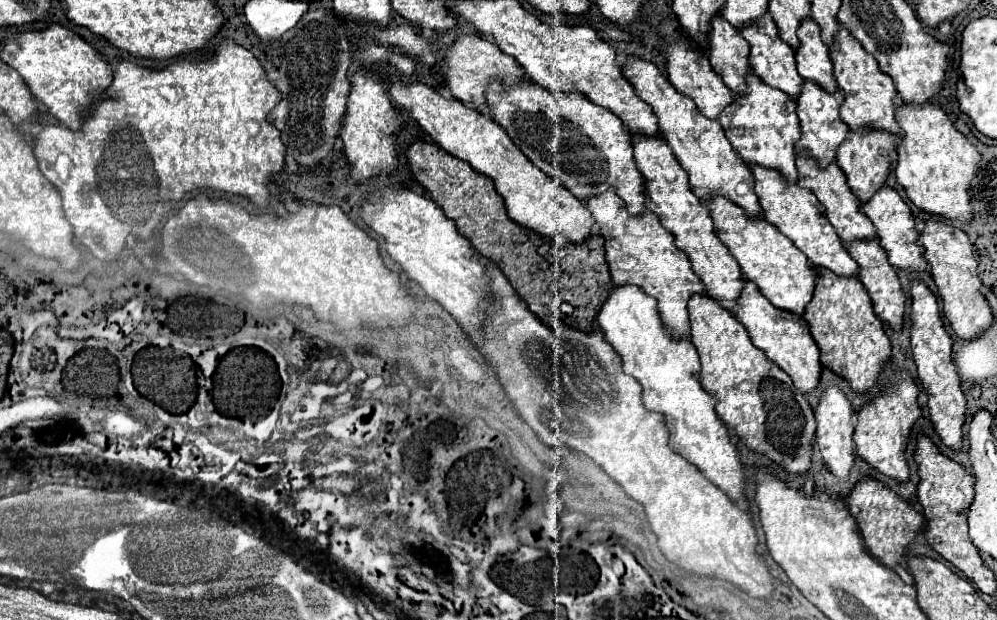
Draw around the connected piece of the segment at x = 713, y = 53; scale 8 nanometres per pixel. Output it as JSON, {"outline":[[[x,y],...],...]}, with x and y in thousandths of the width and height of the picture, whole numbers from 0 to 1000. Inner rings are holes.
{"outline":[[[723,24],[715,31],[713,50],[711,50],[711,98],[715,111],[723,121],[723,127],[733,140],[735,150],[739,153],[749,150],[747,121],[751,118],[751,69],[743,60],[743,53],[737,44],[733,44],[727,31],[723,31]]]}

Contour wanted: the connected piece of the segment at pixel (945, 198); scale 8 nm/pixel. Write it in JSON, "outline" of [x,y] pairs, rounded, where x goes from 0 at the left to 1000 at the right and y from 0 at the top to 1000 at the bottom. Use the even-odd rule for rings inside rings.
{"outline":[[[934,166],[900,173],[900,198],[906,211],[900,237],[900,292],[910,318],[928,344],[960,356],[976,353],[974,295],[982,276],[984,250],[978,234],[958,208],[954,192]]]}

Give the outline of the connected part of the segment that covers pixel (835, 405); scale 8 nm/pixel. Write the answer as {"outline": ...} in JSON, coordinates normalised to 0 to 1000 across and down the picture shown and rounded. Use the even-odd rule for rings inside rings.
{"outline":[[[827,618],[823,621],[823,647],[817,656],[817,676],[819,676],[819,721],[831,753],[831,760],[848,776],[858,750],[860,731],[858,731],[858,715],[856,715],[856,698],[858,698],[858,685],[856,685],[856,660],[854,650],[848,644],[848,637],[844,634],[844,627],[836,618]]]}

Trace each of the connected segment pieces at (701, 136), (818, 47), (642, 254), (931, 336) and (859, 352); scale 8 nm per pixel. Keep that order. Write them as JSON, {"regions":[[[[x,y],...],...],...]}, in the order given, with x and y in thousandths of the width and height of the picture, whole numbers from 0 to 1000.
{"regions":[[[[633,92],[625,105],[625,118],[633,131],[633,137],[637,140],[637,150],[647,166],[651,166],[655,173],[655,179],[657,179],[657,185],[661,192],[661,205],[665,211],[665,224],[675,240],[675,250],[679,253],[681,266],[691,282],[693,308],[703,324],[719,318],[719,315],[727,318],[727,321],[735,324],[737,331],[741,331],[753,353],[765,353],[761,321],[759,321],[759,315],[755,308],[755,298],[757,298],[755,279],[743,260],[743,253],[735,244],[733,231],[729,227],[729,221],[725,215],[725,205],[721,202],[721,195],[707,192],[699,179],[695,160],[679,150],[677,140],[661,118],[661,111],[655,102],[649,102],[649,98]]],[[[807,31],[799,50],[801,56],[801,79],[797,82],[797,95],[799,95],[799,111],[801,111],[801,121],[809,131],[815,131],[819,134],[823,144],[827,144],[829,150],[838,150],[842,140],[838,134],[838,124],[836,124],[836,102],[834,102],[834,92],[831,92],[831,79],[825,73],[823,66],[823,56],[821,56],[821,44],[815,31]]],[[[615,308],[591,321],[589,331],[603,366],[615,456],[621,463],[639,460],[649,476],[659,482],[659,502],[669,537],[675,540],[675,547],[693,547],[689,489],[695,476],[707,476],[707,460],[695,440],[689,411],[677,398],[673,376],[651,340],[633,350],[623,318]]],[[[914,456],[914,563],[916,563],[916,582],[922,598],[922,611],[926,618],[926,631],[932,640],[932,669],[938,698],[944,705],[946,718],[964,727],[966,724],[966,682],[968,682],[968,634],[964,624],[964,608],[960,602],[960,592],[956,585],[956,550],[952,537],[946,527],[940,482],[938,476],[924,456]]],[[[819,434],[819,463],[807,518],[823,563],[825,592],[850,611],[856,634],[870,634],[880,621],[882,602],[890,595],[894,579],[894,550],[876,502],[872,473],[860,447],[840,447],[831,434]]]]}

